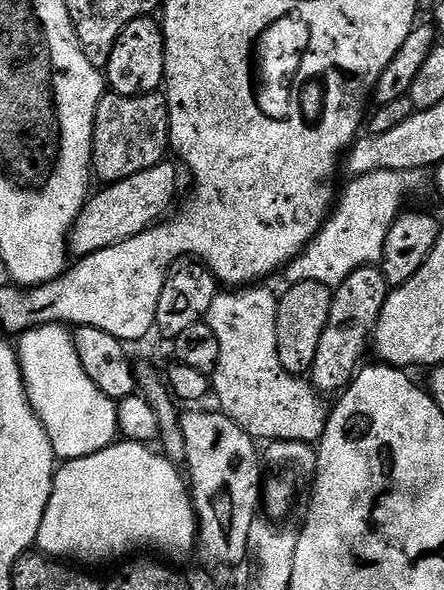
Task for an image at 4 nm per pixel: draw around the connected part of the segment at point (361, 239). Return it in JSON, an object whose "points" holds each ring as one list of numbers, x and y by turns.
{"points":[[378,170,352,177,344,190,342,187,323,227,316,231,310,244,287,263,286,281,291,284,320,282,334,288,357,268,382,263,385,236,389,236,389,228,404,209,403,197,410,190,421,189,423,177,421,170]]}

